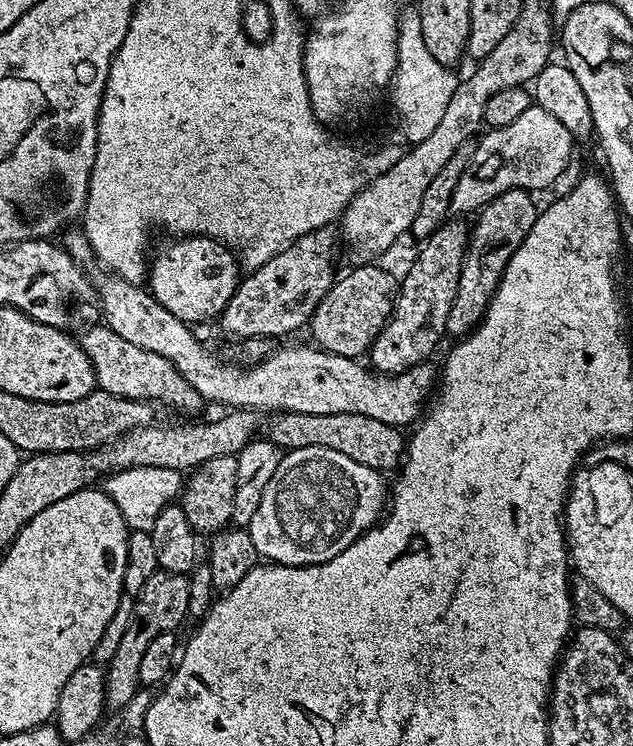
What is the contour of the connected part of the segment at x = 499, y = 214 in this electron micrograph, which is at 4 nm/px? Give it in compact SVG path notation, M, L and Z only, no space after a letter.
M511 188L498 194L488 204L481 207L475 217L476 225L470 228L468 252L462 262L462 274L458 278L458 290L446 318L446 333L452 338L463 338L479 324L492 295L496 293L498 282L518 246L534 226L538 207L531 195L523 188Z

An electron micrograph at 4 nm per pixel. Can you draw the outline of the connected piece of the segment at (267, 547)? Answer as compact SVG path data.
M306 446L302 450L284 452L280 458L278 470L274 470L274 478L270 478L270 482L262 494L262 502L258 506L258 511L254 513L254 518L250 518L246 529L248 537L254 542L257 553L265 561L273 564L289 564L297 568L298 566L306 566L307 564L330 562L330 558L338 558L338 554L342 554L342 550L349 548L360 535L370 528L375 528L381 517L385 515L386 484L384 488L384 480L380 476L383 475L377 469L370 466L362 466L362 462L354 462L354 458L346 458L346 454L338 454L338 450L326 450L322 446Z

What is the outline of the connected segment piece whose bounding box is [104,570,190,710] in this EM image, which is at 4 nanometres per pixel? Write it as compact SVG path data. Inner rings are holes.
M158 570L150 574L146 586L132 602L132 613L130 622L122 637L122 643L114 658L110 658L104 668L104 703L109 709L119 710L134 698L134 694L141 688L138 678L138 665L142 662L145 650L149 648L150 642L158 638L158 634L176 632L183 620L189 619L188 606L190 604L190 586L188 576L182 573L168 573Z

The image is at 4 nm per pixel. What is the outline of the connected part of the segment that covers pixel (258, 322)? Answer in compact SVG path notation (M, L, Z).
M331 227L319 228L298 238L286 246L286 250L274 254L270 262L251 269L237 284L230 302L226 302L218 317L223 335L225 332L247 342L284 336L287 332L298 331L300 327L303 329L321 298L337 279L336 240L338 244L337 233Z

